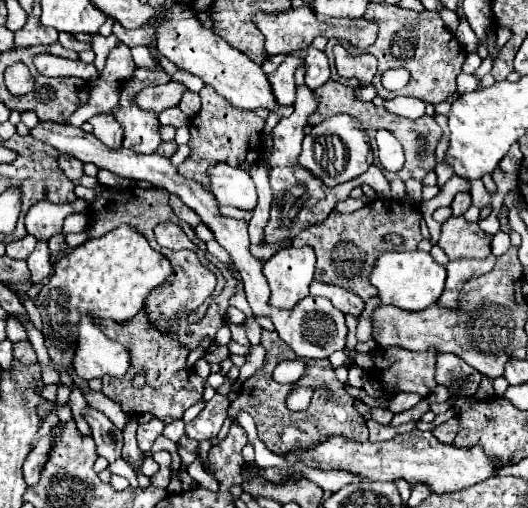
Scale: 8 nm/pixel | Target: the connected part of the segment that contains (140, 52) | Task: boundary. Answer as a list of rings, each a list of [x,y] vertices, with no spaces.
[[[136,46],[136,48],[132,48],[132,56],[134,56],[136,66],[140,66],[140,68],[152,68],[152,70],[154,70],[156,60],[152,58],[152,54],[150,54],[150,50],[148,50],[146,46]]]

